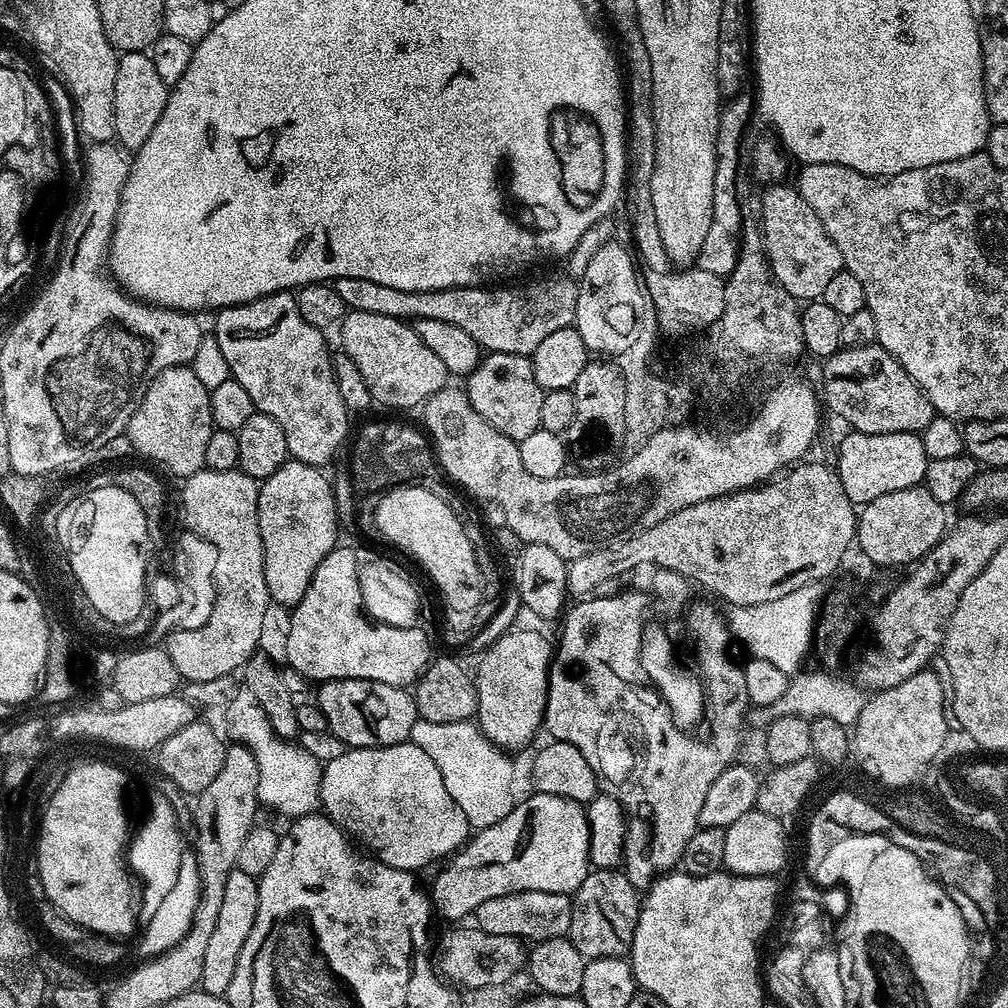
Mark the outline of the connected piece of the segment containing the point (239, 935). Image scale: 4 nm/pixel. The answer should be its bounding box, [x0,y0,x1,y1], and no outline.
[199,868,258,996]

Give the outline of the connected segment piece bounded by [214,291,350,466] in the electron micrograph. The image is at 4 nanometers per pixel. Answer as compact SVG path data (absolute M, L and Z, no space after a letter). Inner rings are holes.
M291 291L275 292L245 304L219 309L215 313L214 335L218 342L217 349L222 350L222 358L226 358L231 379L238 381L249 392L258 412L274 418L278 426L282 426L289 457L307 464L325 466L335 458L336 451L348 436L350 413L342 402L342 394L338 394L334 356L332 352L328 353L325 333L302 318L296 299Z

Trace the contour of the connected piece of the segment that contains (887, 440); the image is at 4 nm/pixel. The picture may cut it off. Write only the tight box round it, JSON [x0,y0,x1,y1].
[834,431,928,506]

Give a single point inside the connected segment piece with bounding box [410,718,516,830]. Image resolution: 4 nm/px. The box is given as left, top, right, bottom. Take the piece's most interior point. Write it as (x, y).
(478, 773)

